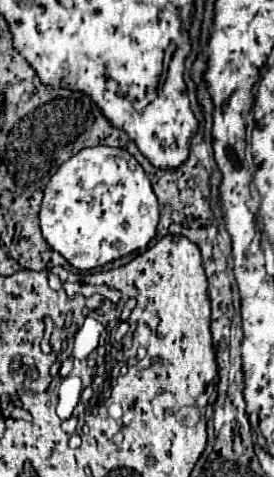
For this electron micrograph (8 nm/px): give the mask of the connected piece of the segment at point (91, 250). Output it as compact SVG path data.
M90 147L64 163L64 193L44 193L40 207L42 235L72 267L88 271L114 259L146 249L158 225L158 200L140 163L126 151L114 147Z

